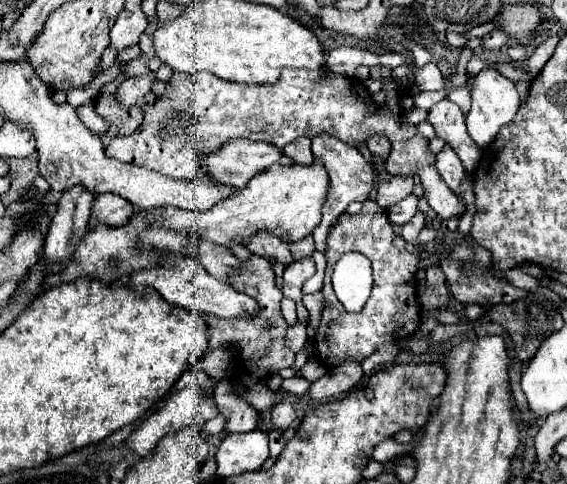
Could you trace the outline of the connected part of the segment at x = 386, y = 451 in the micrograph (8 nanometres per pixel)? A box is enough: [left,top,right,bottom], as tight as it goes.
[372,439,410,463]

